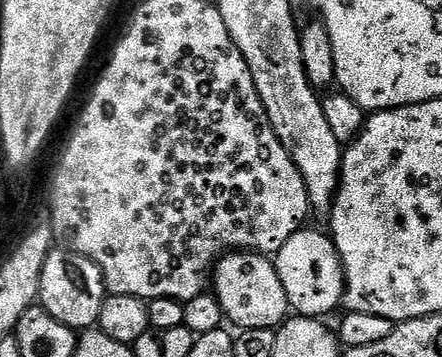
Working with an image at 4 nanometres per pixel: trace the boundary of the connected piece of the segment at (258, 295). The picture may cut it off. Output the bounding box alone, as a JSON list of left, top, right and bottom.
[213,252,289,330]

